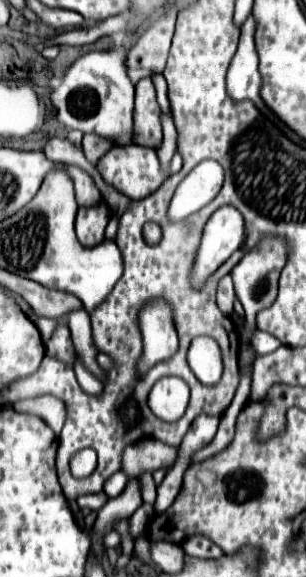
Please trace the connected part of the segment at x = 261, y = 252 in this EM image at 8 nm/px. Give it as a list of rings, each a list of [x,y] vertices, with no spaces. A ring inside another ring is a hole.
[[[263,238],[253,250],[249,250],[241,262],[231,270],[235,294],[239,302],[245,308],[245,324],[243,331],[254,331],[256,329],[256,315],[263,308],[269,308],[277,298],[277,282],[279,272],[283,270],[287,260],[287,244],[281,238]]]

